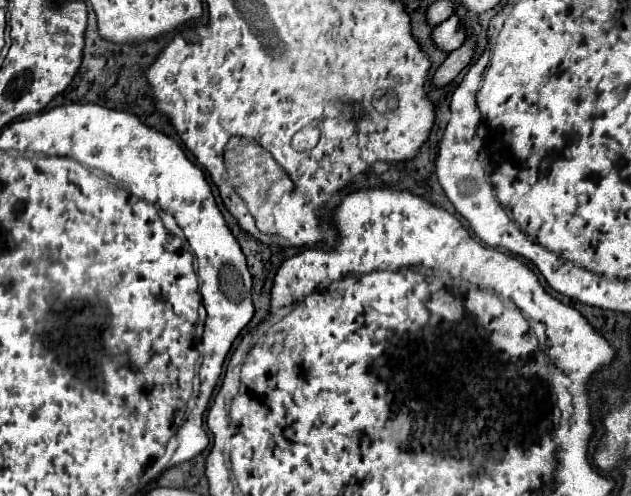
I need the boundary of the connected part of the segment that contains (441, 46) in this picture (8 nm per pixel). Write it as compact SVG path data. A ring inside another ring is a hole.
M450 16L448 20L444 20L440 26L436 26L432 30L432 40L438 46L438 50L442 52L452 52L456 48L460 48L466 40L466 34L462 32L462 24L458 20L458 16Z

